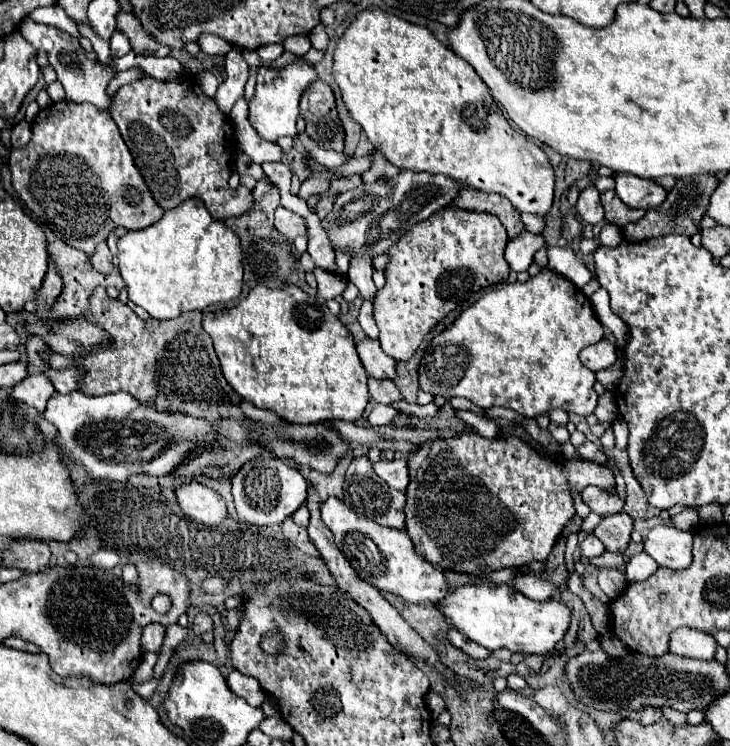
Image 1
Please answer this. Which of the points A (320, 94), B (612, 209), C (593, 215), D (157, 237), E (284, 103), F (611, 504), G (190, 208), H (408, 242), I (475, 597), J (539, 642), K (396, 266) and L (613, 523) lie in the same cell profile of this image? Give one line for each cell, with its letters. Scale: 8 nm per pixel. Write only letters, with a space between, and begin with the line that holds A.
A
B
C
D G
E
F
H K
I J
L

